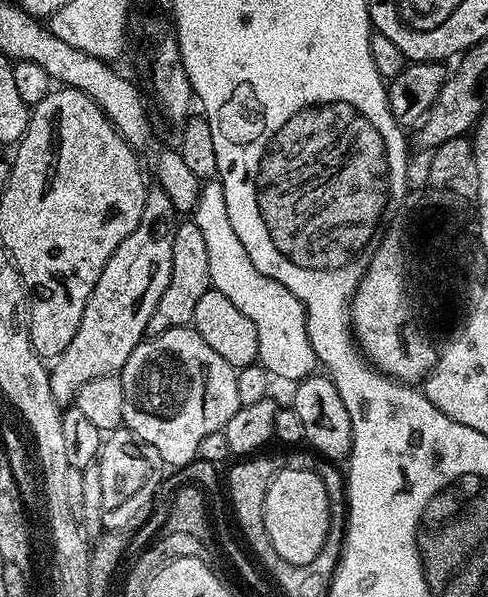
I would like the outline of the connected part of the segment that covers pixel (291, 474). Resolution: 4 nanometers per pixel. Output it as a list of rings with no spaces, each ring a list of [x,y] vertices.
[[[287,467],[276,470],[271,476],[267,492],[263,498],[263,524],[268,541],[273,545],[273,549],[285,561],[293,565],[305,566],[313,561],[321,552],[322,546],[325,545],[326,534],[329,533],[329,495],[325,491],[325,485],[322,484],[321,478],[315,469],[306,471],[303,467]]]

